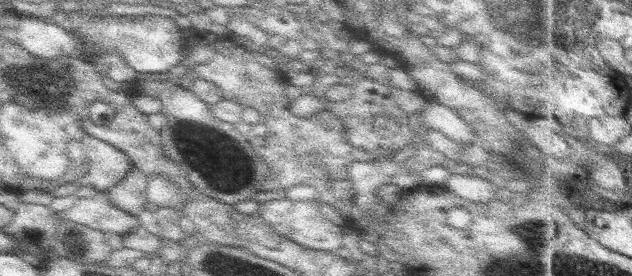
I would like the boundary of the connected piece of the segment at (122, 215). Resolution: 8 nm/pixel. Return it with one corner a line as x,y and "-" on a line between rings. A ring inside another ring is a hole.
98,192
94,197
78,199
64,217
107,236
127,236
140,225
135,214
113,204
109,192

